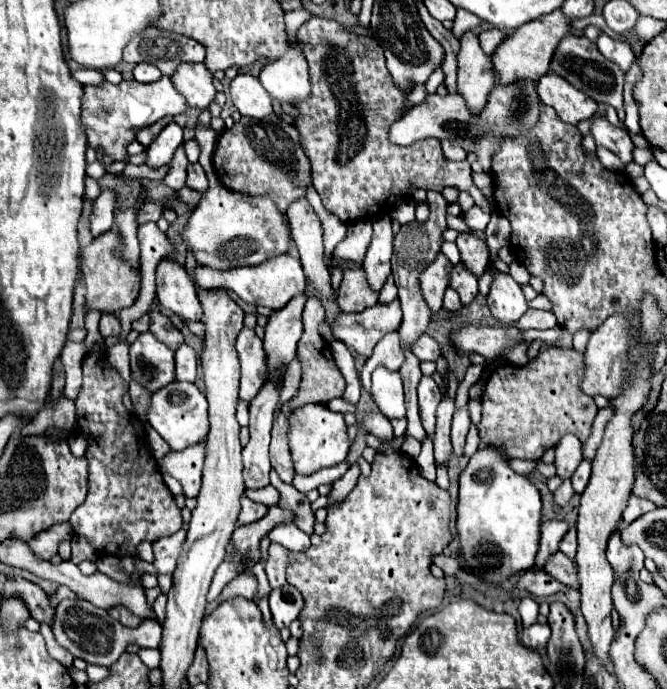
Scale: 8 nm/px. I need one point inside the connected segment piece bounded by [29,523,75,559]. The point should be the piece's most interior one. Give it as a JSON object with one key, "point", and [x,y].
{"point":[46,544]}

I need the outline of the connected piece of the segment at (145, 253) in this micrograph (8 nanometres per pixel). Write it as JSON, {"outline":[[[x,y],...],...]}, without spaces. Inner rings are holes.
{"outline":[[[141,223],[139,225],[139,243],[141,243],[141,291],[135,299],[133,307],[125,307],[119,313],[119,321],[123,325],[121,337],[131,331],[131,321],[145,315],[155,299],[155,269],[163,255],[171,251],[165,233],[157,227],[157,223]]]}

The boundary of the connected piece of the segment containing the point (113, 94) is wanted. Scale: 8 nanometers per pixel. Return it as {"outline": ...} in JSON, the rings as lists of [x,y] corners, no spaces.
{"outline":[[[161,77],[155,83],[139,83],[139,81],[121,81],[119,85],[103,83],[99,87],[85,87],[83,97],[83,121],[85,133],[91,147],[103,147],[107,155],[115,161],[121,161],[125,155],[125,147],[135,139],[135,133],[141,127],[153,125],[155,121],[171,115],[181,115],[187,111],[185,97],[175,89],[169,77]]]}

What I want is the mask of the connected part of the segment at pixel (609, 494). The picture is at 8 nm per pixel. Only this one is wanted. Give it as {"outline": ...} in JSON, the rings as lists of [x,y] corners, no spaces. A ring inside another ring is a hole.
{"outline":[[[639,363],[639,367],[631,373],[635,381],[625,387],[625,393],[621,397],[611,399],[611,407],[615,409],[613,419],[605,427],[603,443],[597,449],[597,455],[593,459],[593,473],[591,479],[581,495],[581,507],[579,507],[579,521],[577,521],[577,571],[579,571],[579,583],[581,583],[581,613],[587,621],[589,641],[593,655],[601,661],[601,665],[609,665],[609,647],[615,637],[611,611],[613,611],[613,599],[611,599],[611,585],[613,585],[613,569],[609,561],[605,559],[605,545],[609,539],[609,533],[617,529],[621,521],[621,513],[627,507],[627,499],[631,495],[633,487],[633,473],[635,473],[635,459],[633,459],[633,427],[631,427],[631,415],[643,407],[647,395],[649,395],[649,377],[651,371],[645,363]]]}

